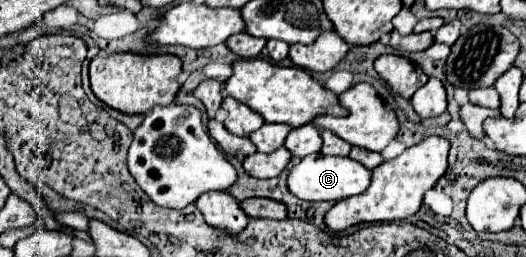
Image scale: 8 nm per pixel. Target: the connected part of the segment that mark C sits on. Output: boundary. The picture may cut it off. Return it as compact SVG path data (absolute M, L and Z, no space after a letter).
M307 155L289 173L289 191L303 201L341 201L363 193L371 183L371 171L351 157L331 157L331 155Z

